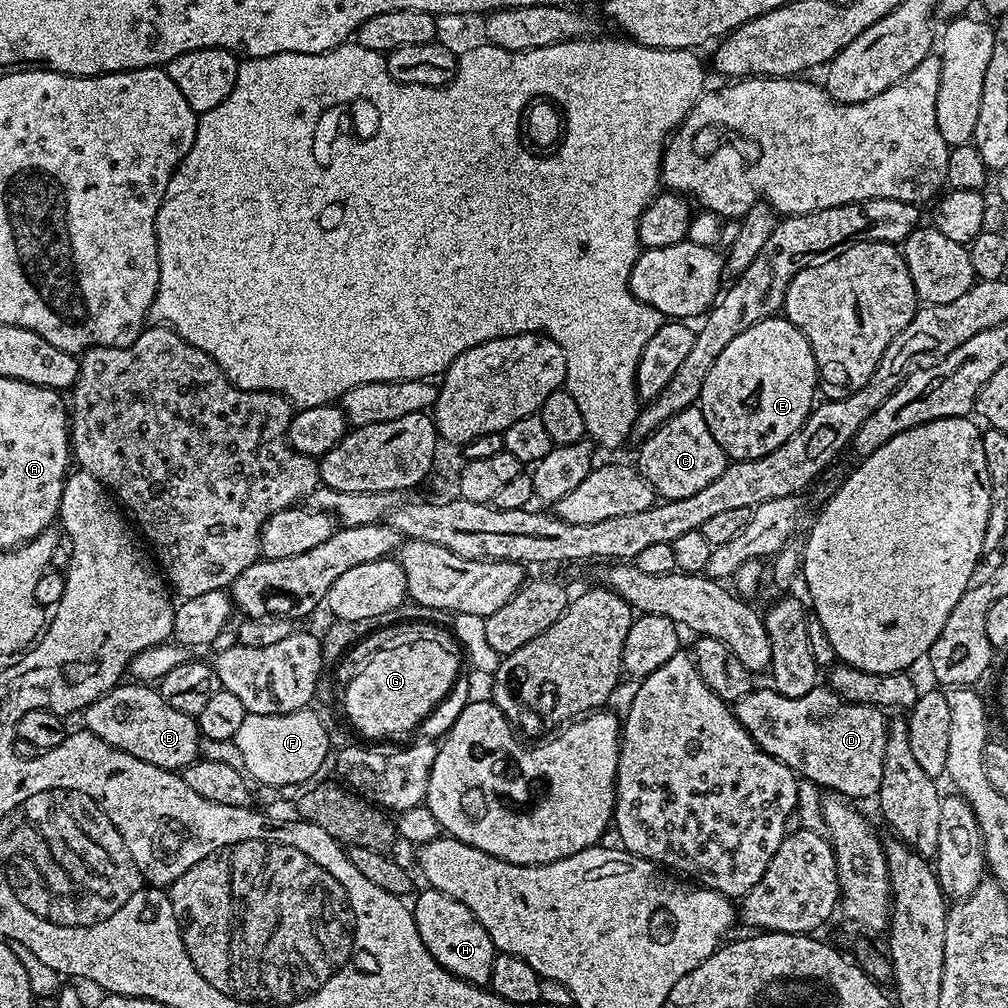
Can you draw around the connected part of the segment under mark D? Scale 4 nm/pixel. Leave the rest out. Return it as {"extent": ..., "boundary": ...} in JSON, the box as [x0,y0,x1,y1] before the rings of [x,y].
{"extent":[734,686,888,798],"boundary":[[[771,686],[753,687],[751,692],[734,702],[736,720],[750,734],[754,743],[766,754],[778,758],[797,777],[810,780],[821,789],[839,792],[845,798],[875,797],[882,786],[882,762],[886,754],[888,720],[874,704],[849,704],[827,686],[811,688],[798,698],[784,696]]]}

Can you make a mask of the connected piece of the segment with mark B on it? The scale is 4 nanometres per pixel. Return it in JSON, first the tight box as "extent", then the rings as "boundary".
{"extent":[82,682,202,770],"boundary":[[[139,682],[119,683],[88,708],[85,708],[82,718],[84,718],[83,727],[87,731],[93,732],[98,738],[102,738],[102,742],[159,768],[183,770],[189,764],[193,764],[202,752],[202,737],[195,719],[182,714],[182,710],[174,710],[174,706],[170,706],[170,702],[163,700],[155,687]]]}

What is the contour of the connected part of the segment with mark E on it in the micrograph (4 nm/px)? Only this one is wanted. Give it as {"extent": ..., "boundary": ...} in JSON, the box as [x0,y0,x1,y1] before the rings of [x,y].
{"extent":[698,318,817,461],"boundary":[[[773,318],[750,326],[750,330],[742,330],[742,334],[718,354],[718,362],[714,362],[710,374],[706,374],[698,407],[706,418],[706,426],[710,426],[710,434],[714,434],[714,442],[722,446],[729,461],[753,460],[770,454],[770,450],[778,450],[786,438],[793,436],[812,413],[817,396],[816,359],[810,342],[787,318]]]}

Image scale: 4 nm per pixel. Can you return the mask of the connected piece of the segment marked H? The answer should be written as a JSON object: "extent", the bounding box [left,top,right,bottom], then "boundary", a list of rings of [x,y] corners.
{"extent":[412,887,498,985],"boundary":[[[425,887],[423,891],[412,908],[418,934],[422,934],[422,946],[426,946],[434,962],[438,962],[438,966],[442,966],[450,974],[471,984],[487,985],[498,950],[490,934],[486,934],[482,922],[474,918],[465,904],[450,898],[450,894],[442,894],[437,888],[430,887]]]}

